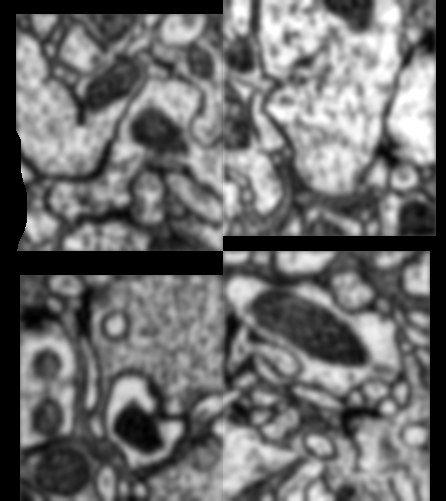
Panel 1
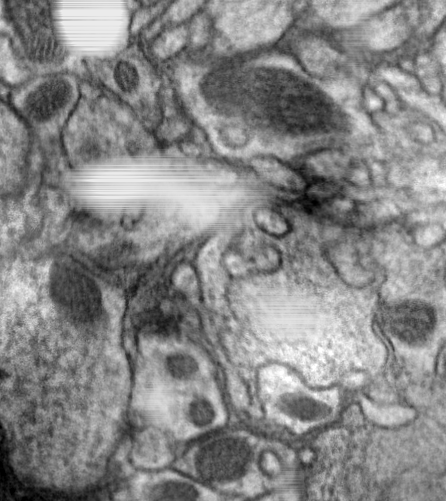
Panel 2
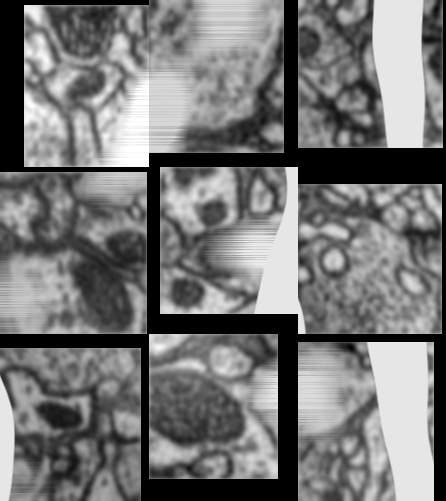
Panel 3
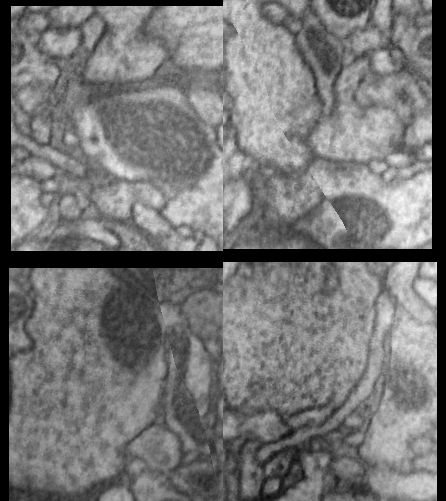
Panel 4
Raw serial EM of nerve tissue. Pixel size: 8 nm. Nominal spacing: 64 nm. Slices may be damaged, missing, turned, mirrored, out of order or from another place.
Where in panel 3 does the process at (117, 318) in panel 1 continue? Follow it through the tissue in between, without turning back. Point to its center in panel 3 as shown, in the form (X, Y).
(373, 435)

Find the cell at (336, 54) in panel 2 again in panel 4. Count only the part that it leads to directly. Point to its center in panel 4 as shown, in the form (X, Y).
(209, 105)

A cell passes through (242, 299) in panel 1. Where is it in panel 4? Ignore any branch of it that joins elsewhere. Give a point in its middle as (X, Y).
(152, 136)

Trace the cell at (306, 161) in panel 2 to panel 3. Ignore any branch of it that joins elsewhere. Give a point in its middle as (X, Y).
(212, 469)

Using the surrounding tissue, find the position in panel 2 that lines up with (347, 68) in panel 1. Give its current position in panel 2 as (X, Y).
(75, 355)

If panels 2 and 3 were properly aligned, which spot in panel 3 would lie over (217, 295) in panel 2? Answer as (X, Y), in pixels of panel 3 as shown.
(380, 461)

